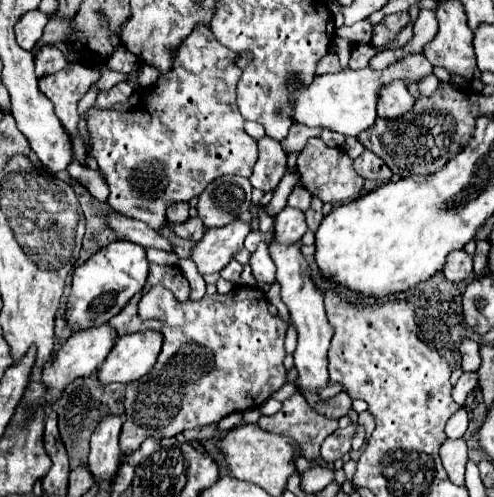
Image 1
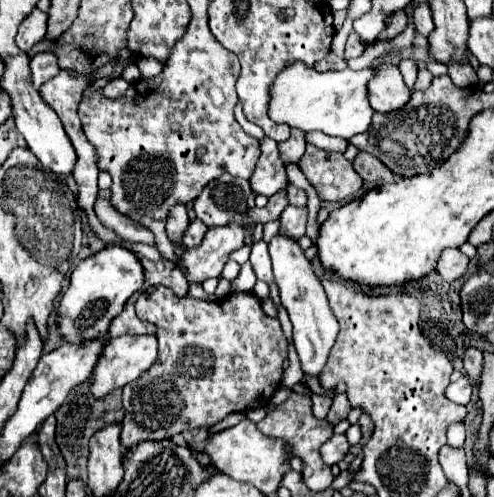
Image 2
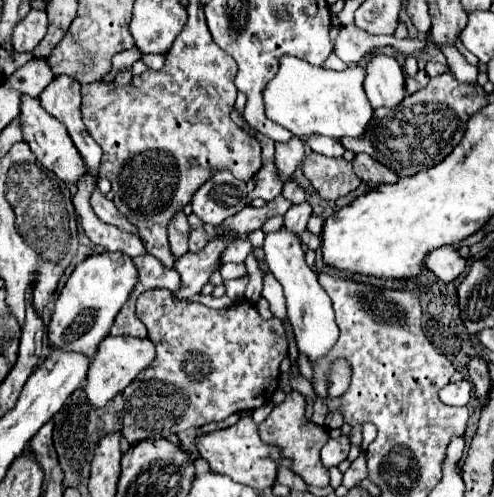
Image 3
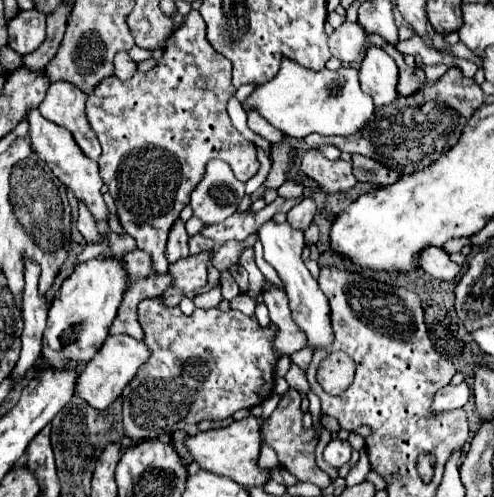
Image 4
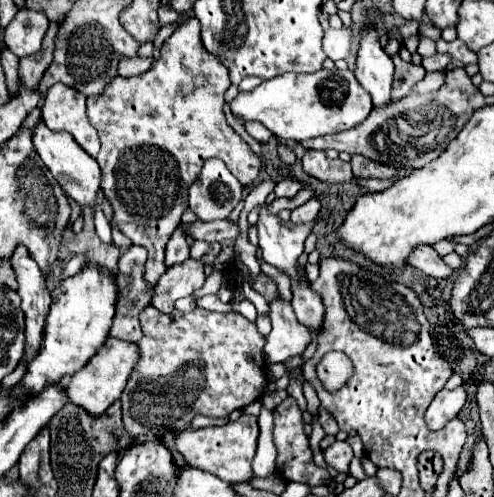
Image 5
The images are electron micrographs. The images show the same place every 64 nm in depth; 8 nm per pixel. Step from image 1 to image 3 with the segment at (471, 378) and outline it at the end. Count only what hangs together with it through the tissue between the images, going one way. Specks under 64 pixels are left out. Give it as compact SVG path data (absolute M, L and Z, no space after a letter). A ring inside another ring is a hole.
M460 380L456 384L446 384L438 392L438 398L442 404L448 404L448 406L466 406L470 402L470 392L472 392L470 382Z

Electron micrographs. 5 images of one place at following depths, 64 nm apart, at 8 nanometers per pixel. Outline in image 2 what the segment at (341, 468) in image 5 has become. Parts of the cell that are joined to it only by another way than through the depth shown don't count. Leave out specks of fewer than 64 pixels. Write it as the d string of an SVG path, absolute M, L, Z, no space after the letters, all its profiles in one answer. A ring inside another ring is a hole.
M334 434L330 440L326 440L326 442L322 444L320 454L322 454L324 464L334 466L334 464L338 464L340 460L344 460L344 456L348 454L348 450L350 450L350 444L348 444L346 436L344 436L344 434Z

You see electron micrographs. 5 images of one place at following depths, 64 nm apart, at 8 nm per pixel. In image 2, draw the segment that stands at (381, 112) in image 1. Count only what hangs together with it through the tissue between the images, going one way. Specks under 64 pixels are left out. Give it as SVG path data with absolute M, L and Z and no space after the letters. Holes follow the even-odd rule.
M374 66L374 78L368 82L368 100L378 112L392 112L410 100L410 88L404 84L398 66Z

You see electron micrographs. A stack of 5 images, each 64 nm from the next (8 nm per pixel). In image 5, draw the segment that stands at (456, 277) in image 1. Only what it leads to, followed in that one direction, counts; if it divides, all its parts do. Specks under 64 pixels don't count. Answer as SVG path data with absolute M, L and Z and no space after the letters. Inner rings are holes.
M420 244L412 250L412 254L408 256L408 264L418 268L420 272L432 276L432 278L448 278L454 270L448 268L442 258L432 250L432 246L428 244Z

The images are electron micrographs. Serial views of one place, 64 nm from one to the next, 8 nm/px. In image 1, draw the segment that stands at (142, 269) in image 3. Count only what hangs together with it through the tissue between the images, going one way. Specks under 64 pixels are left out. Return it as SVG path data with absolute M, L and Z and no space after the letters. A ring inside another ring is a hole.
M148 264L148 266L150 268L148 268L148 280L143 288L144 292L148 292L154 284L160 284L160 286L172 290L180 302L188 300L190 286L188 286L188 280L184 278L184 274L180 272L180 268L160 264ZM138 296L132 298L124 306L124 310L110 320L110 324L112 324L112 328L116 330L118 336L144 332L144 330L160 330L162 328L162 324L158 320L140 320L138 312L136 312L136 304L138 304Z

